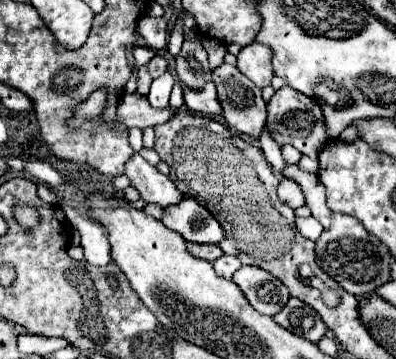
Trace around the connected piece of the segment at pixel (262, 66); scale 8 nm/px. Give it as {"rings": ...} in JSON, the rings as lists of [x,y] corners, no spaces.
{"rings":[[[251,43],[241,49],[237,55],[237,69],[245,73],[257,87],[265,87],[271,83],[273,67],[271,67],[271,49],[261,43]]]}

